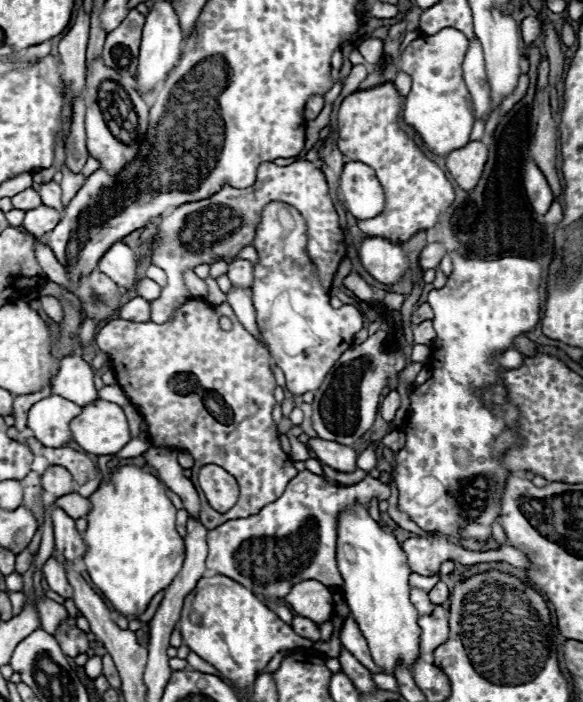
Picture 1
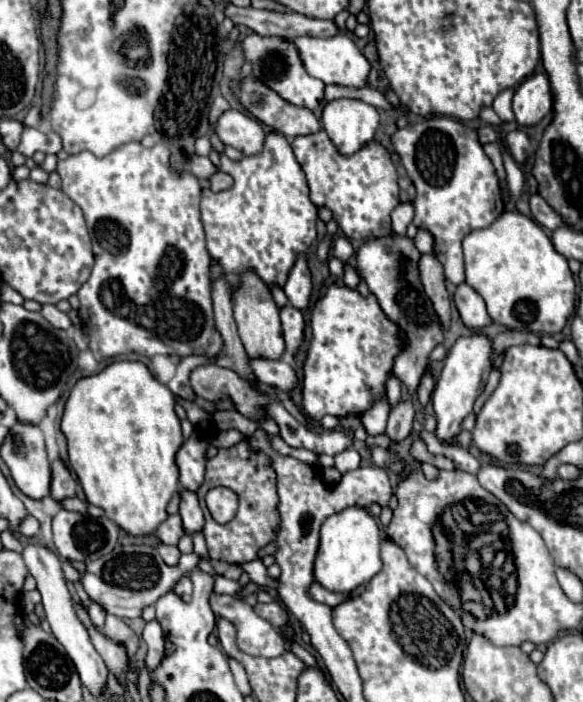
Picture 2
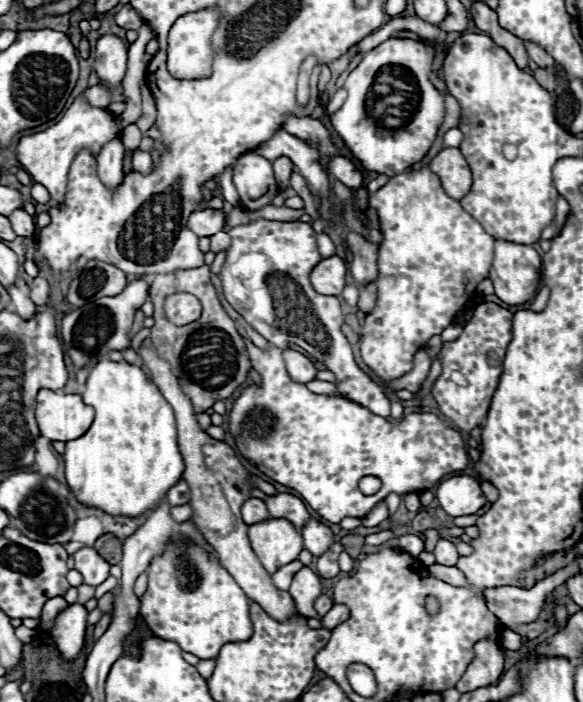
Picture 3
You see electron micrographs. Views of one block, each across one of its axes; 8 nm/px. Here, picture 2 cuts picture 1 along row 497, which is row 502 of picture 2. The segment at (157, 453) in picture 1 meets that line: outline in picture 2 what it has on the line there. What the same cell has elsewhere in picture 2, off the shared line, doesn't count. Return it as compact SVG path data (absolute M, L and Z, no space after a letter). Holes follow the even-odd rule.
M180 490L180 516L188 532L198 532L204 526L204 514L198 504L198 498L190 490Z

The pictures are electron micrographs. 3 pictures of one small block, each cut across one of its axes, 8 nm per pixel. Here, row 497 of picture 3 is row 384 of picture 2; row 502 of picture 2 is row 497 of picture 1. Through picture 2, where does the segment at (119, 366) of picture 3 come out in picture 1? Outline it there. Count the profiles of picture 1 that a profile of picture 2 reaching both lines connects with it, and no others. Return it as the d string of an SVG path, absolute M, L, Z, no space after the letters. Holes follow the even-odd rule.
M132 464L120 466L110 476L110 482L100 484L100 488L90 496L90 500L92 500L92 510L86 516L88 530L84 534L84 542L88 544L88 552L84 556L88 574L116 612L120 612L122 616L140 616L148 608L152 596L168 588L176 572L180 572L182 568L184 540L174 526L176 508L166 496L166 488L162 486L162 482L146 468L136 468Z

